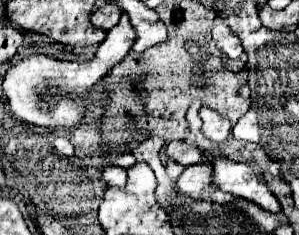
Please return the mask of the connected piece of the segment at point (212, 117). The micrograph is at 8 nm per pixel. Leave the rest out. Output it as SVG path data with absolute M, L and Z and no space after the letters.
M202 107L200 109L200 119L202 119L202 135L206 139L210 139L214 143L214 147L218 147L220 143L224 143L230 135L230 121L226 121L224 117L220 117L216 111Z

